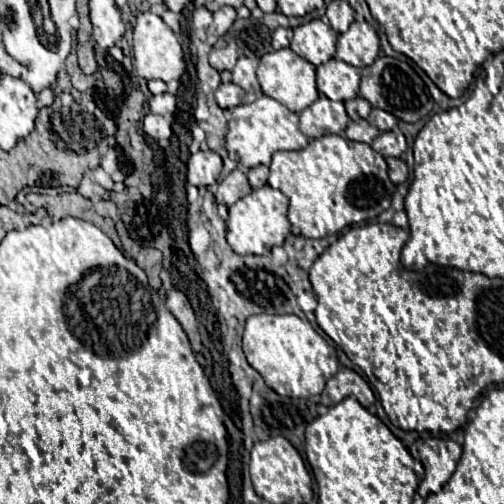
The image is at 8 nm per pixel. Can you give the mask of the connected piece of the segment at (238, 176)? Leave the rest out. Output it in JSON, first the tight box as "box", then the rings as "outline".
{"box":[217,170,251,206],"outline":[[[233,170],[225,180],[221,180],[221,184],[219,184],[217,192],[221,194],[223,202],[225,202],[227,206],[231,206],[231,204],[233,204],[233,202],[237,202],[241,196],[249,194],[249,192],[251,192],[251,186],[249,186],[247,176],[245,176],[243,172]]]}

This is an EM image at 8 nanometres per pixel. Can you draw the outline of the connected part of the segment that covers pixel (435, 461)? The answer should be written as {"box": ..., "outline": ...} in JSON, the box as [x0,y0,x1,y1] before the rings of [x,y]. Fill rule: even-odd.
{"box":[409,438,462,493],"outline":[[[449,438],[419,439],[409,448],[409,452],[425,468],[418,491],[438,493],[456,470],[462,447]]]}

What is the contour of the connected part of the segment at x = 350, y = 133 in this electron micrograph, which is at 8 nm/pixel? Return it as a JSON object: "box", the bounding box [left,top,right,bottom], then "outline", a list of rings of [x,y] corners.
{"box":[345,120,379,144],"outline":[[[357,120],[357,122],[349,122],[347,128],[345,128],[345,138],[349,140],[355,140],[355,142],[365,142],[365,144],[371,144],[373,138],[379,136],[379,130],[377,126],[369,124],[367,120]]]}

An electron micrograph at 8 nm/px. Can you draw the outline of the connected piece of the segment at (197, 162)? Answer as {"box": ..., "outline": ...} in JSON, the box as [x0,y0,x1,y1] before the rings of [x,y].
{"box":[187,150,223,188],"outline":[[[207,150],[207,152],[197,152],[189,158],[187,162],[187,182],[201,188],[201,186],[213,186],[217,184],[221,176],[223,162],[219,154]]]}

